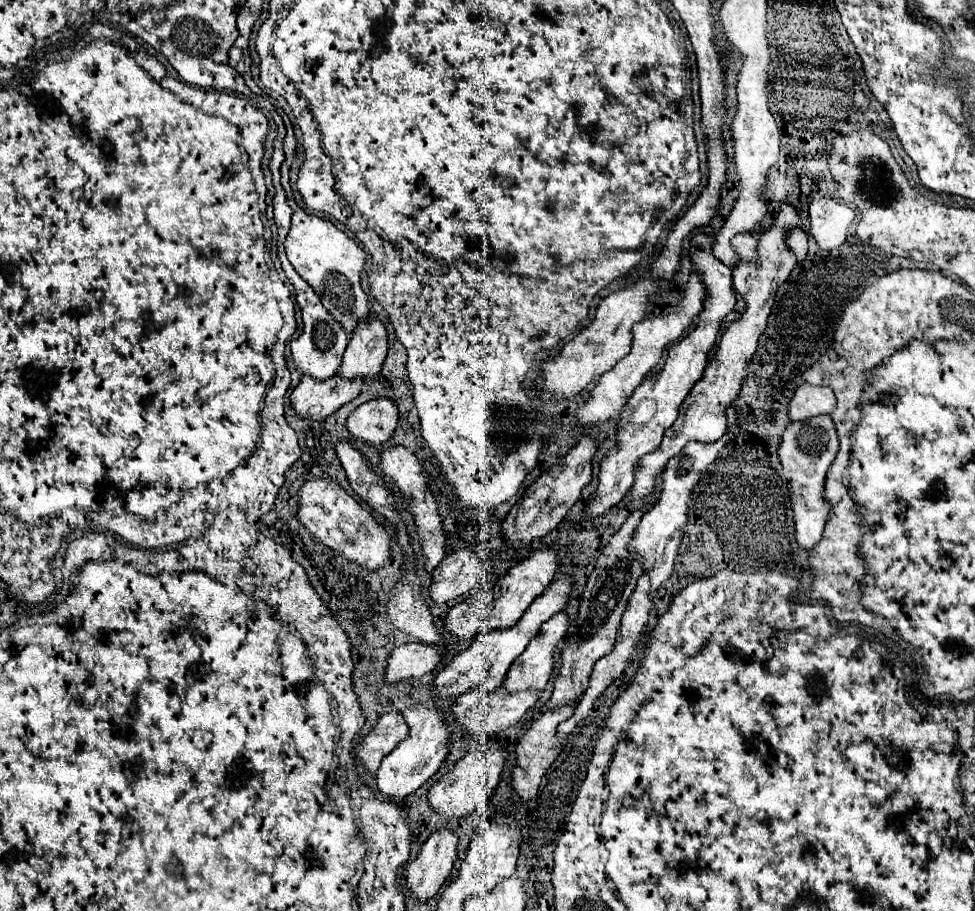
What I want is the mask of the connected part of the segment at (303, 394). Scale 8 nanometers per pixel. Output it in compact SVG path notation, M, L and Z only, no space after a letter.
M340 373L326 381L314 381L310 375L302 375L298 387L294 387L290 399L292 407L298 415L310 417L310 419L326 419L334 411L338 411L342 405L350 403L362 389L366 381L364 379L344 379Z

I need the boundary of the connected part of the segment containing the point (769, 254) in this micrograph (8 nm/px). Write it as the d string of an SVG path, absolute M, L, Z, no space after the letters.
M782 203L778 215L776 215L776 223L762 233L758 247L756 247L756 259L754 261L742 261L734 271L732 271L732 281L734 281L734 289L744 297L746 301L746 309L742 313L740 321L728 323L722 331L722 341L718 345L718 353L716 357L708 363L704 377L692 387L692 391L688 393L688 397L684 399L682 407L680 407L680 415L678 421L664 433L662 445L648 453L644 459L640 459L638 471L636 471L636 481L634 481L634 489L626 495L626 499L622 499L618 503L618 507L628 505L632 499L640 499L652 493L654 489L654 479L658 473L664 471L666 461L674 455L678 455L682 451L682 447L688 441L700 441L700 443L712 443L718 441L724 433L726 433L726 421L724 421L724 405L732 403L740 389L742 383L746 379L746 367L752 359L752 355L758 349L758 339L766 329L766 319L770 315L770 309L774 305L776 299L776 291L778 287L788 279L788 275L792 273L792 269L796 267L796 255L788 249L786 243L786 235L790 229L800 227L802 219L798 209L792 203Z

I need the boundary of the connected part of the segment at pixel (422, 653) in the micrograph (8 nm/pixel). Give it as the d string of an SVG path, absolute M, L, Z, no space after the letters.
M420 641L396 647L388 657L384 681L396 683L406 677L420 677L432 671L444 659L444 653L446 651L442 647L420 643Z

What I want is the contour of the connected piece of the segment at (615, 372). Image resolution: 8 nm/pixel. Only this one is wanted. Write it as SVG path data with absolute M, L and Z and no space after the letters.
M694 269L688 283L686 283L686 289L684 289L684 295L682 295L680 303L674 309L670 309L670 313L662 313L662 315L644 319L644 321L640 321L632 327L632 335L634 335L632 351L622 361L618 361L618 365L614 369L610 369L608 373L604 373L600 377L598 385L592 391L592 397L586 401L586 405L582 405L578 409L578 425L580 427L582 425L598 425L602 421L608 421L608 419L620 415L622 407L632 397L634 389L646 379L650 369L660 361L664 347L676 343L680 339L680 335L692 325L694 317L700 315L700 311L704 309L706 295L708 295L706 285L702 283L702 277L700 277L698 269Z

